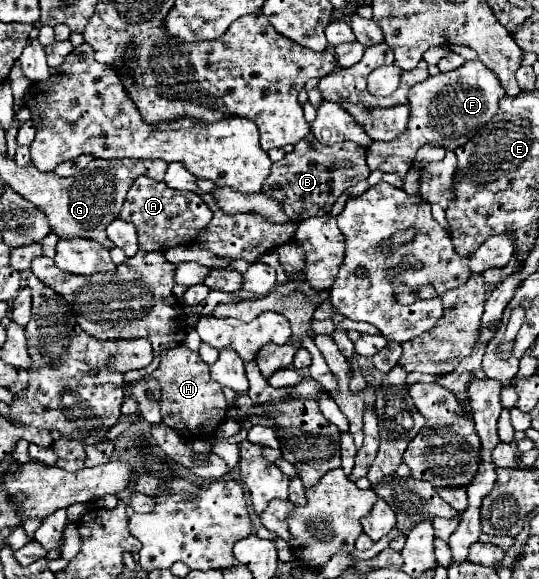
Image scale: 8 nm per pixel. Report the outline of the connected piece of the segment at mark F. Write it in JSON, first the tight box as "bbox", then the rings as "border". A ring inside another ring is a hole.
{"bbox":[366,59,504,175],"border":[[[478,59],[466,61],[462,67],[450,71],[450,73],[438,73],[436,77],[428,77],[426,81],[414,85],[408,95],[410,103],[410,123],[408,133],[398,137],[396,141],[374,141],[366,151],[368,167],[400,173],[406,175],[410,169],[416,151],[424,145],[442,145],[450,151],[462,147],[466,141],[470,141],[496,113],[498,113],[498,101],[504,97],[504,89],[498,81],[498,77]]]}

